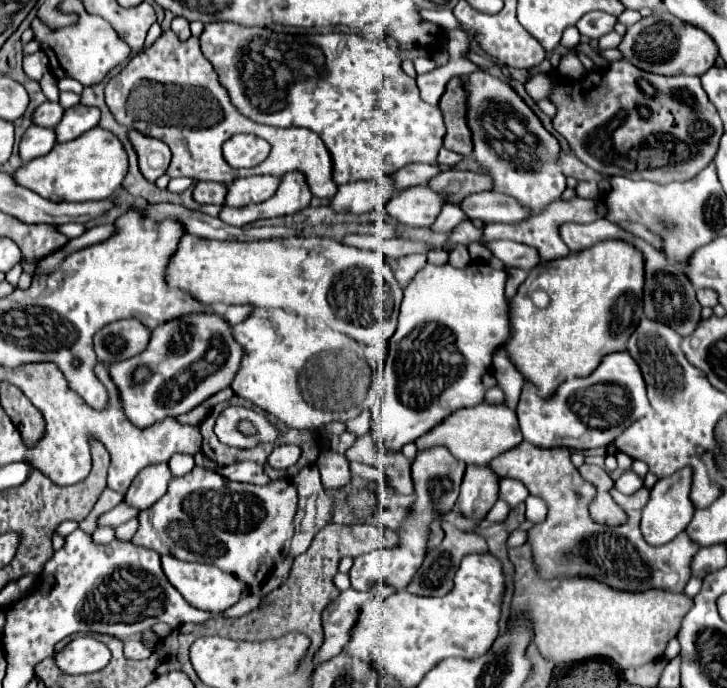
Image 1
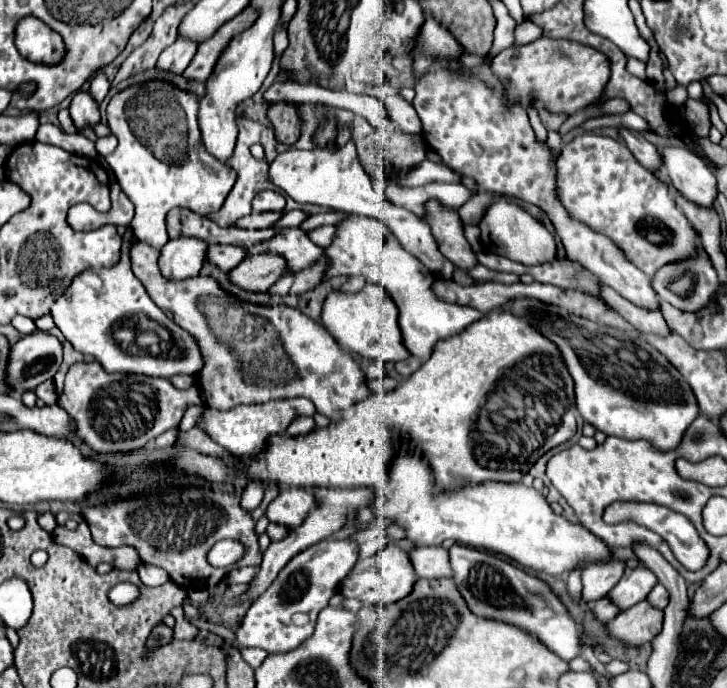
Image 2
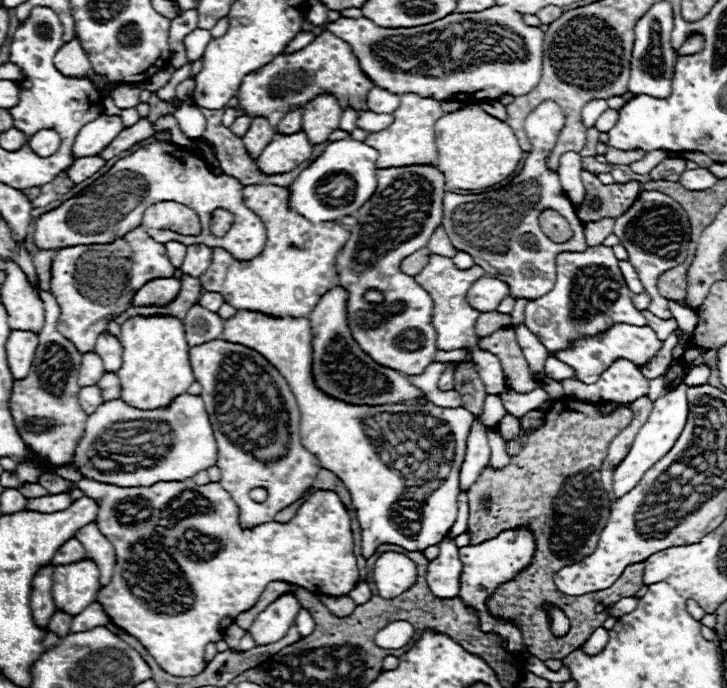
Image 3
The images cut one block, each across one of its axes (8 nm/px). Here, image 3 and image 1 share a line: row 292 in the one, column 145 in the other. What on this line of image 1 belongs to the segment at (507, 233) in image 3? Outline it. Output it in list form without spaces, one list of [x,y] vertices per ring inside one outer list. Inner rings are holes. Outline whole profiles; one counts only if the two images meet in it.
[[[194,466],[188,474],[172,478],[166,496],[154,506],[140,512],[140,528],[134,534],[134,544],[154,548],[158,554],[172,554],[178,560],[214,564],[220,570],[232,572],[250,590],[258,590],[272,573],[275,561],[283,553],[294,534],[294,516],[298,508],[298,492],[292,480],[272,480],[264,486],[232,482],[204,466]]]

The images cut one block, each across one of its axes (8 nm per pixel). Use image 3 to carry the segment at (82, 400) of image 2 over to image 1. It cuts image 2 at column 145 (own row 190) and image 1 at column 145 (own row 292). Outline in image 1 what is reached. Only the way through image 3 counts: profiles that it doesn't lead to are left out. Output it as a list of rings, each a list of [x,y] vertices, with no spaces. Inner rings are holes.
[[[194,312],[154,328],[150,344],[144,352],[134,358],[110,364],[108,372],[118,388],[126,418],[138,428],[148,428],[156,422],[162,422],[164,418],[186,414],[216,392],[228,388],[240,370],[242,356],[244,350],[234,340],[232,328],[224,316]],[[138,364],[146,364],[152,370],[152,378],[142,386],[136,386],[132,380],[132,372]]]

